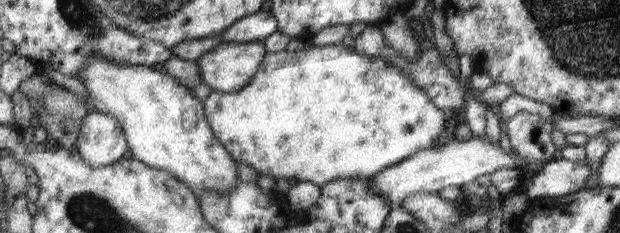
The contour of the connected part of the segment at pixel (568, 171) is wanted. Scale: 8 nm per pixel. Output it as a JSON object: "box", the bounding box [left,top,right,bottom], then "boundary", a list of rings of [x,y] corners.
{"box":[524,158,590,198],"boundary":[[[585,158],[581,161],[562,160],[542,165],[542,171],[524,187],[531,198],[562,197],[586,189],[590,169]]]}

